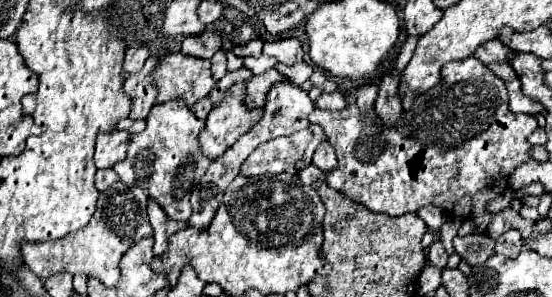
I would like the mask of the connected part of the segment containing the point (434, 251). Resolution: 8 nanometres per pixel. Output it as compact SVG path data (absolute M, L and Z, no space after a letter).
M438 240L432 242L432 246L428 248L428 262L432 266L436 266L438 270L442 270L446 266L446 262L448 262L448 254L444 252L444 248L442 248L442 244Z

